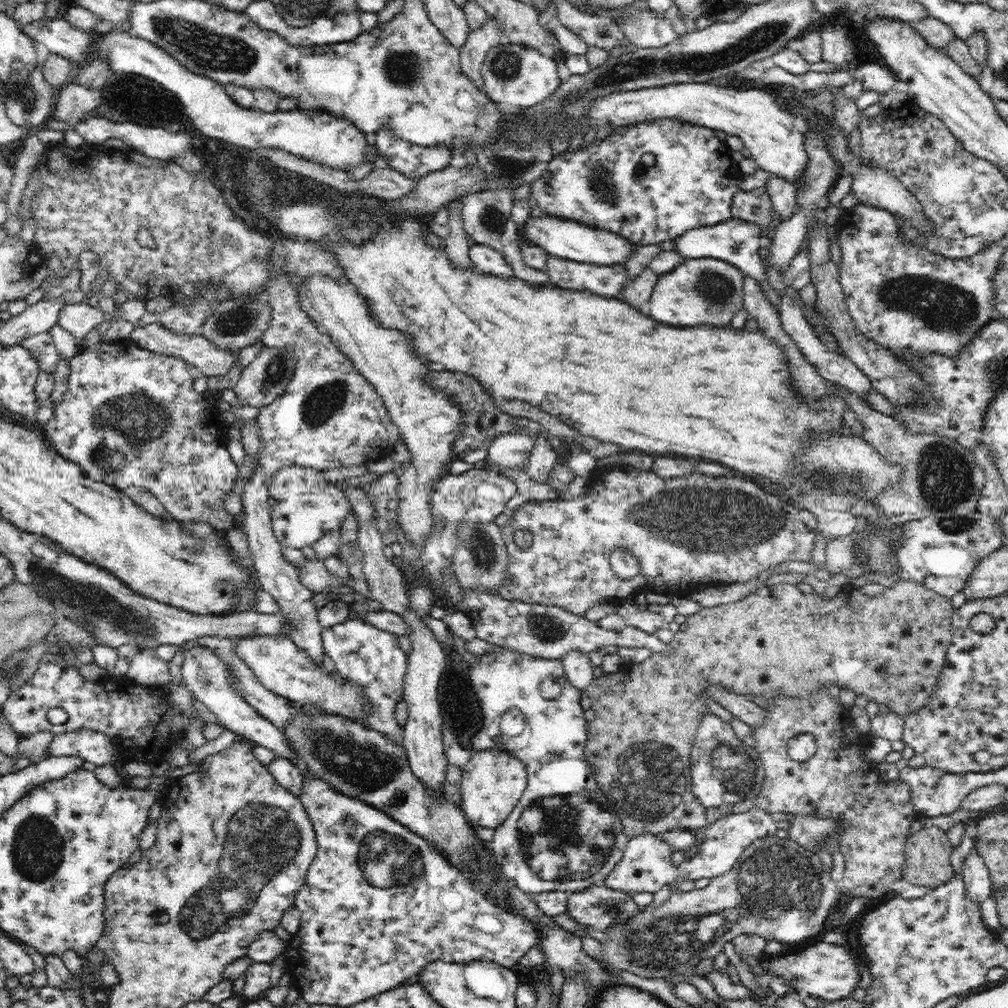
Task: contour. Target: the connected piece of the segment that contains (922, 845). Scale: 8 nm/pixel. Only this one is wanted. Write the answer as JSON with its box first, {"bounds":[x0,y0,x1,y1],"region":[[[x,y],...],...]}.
{"bounds":[904,826,953,889],"region":[[[941,826],[923,827],[919,832],[912,834],[906,843],[906,866],[904,869],[904,878],[915,885],[935,889],[937,886],[948,882],[953,875],[951,865],[951,852],[947,832]]]}

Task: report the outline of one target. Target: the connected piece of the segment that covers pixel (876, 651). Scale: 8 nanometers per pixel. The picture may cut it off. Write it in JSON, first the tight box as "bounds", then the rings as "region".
{"bounds":[585,577,955,839],"region":[[[909,577],[896,580],[891,588],[886,588],[882,594],[876,597],[868,597],[860,589],[855,589],[852,594],[838,594],[836,598],[827,601],[815,594],[804,594],[795,584],[778,584],[773,587],[760,585],[758,590],[750,592],[746,597],[742,597],[731,603],[718,604],[711,608],[702,607],[700,611],[689,615],[686,620],[686,630],[679,630],[671,640],[671,645],[675,648],[675,655],[663,657],[660,654],[652,653],[641,663],[630,663],[623,666],[620,672],[603,673],[587,687],[590,697],[592,697],[593,707],[596,711],[594,720],[589,722],[588,738],[585,744],[585,754],[588,762],[593,766],[595,779],[597,780],[600,791],[603,791],[610,799],[611,810],[616,812],[619,820],[625,826],[625,833],[632,839],[641,834],[661,836],[676,827],[690,829],[692,832],[700,830],[706,826],[705,808],[698,803],[691,791],[690,774],[690,750],[695,739],[696,728],[702,714],[708,711],[704,706],[701,696],[704,695],[705,680],[710,683],[722,683],[734,693],[748,696],[756,694],[765,697],[772,695],[776,690],[784,691],[786,695],[792,697],[807,698],[819,685],[833,683],[838,687],[852,689],[856,695],[865,695],[868,701],[876,701],[878,704],[885,704],[890,710],[908,715],[912,710],[918,710],[924,706],[935,692],[938,676],[944,663],[951,638],[953,637],[952,618],[955,612],[951,598],[940,595],[935,591],[929,590],[920,582],[914,581]]]}

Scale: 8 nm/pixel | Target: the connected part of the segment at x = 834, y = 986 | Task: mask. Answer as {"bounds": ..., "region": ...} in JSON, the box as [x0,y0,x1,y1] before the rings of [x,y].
{"bounds":[771,942,862,1001],"region":[[[820,942],[801,952],[771,959],[774,959],[772,962],[774,975],[781,975],[789,986],[795,984],[798,991],[829,1001],[852,997],[862,980],[860,958],[852,952],[850,946],[836,946],[836,944]]]}

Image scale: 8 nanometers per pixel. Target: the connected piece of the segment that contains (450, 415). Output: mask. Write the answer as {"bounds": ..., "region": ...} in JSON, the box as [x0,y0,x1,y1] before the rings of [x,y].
{"bounds":[294,274,465,554],"region":[[[306,274],[302,280],[294,284],[296,289],[296,301],[300,309],[316,326],[328,334],[332,344],[337,350],[348,358],[364,380],[372,387],[387,409],[388,416],[394,426],[399,430],[401,439],[410,453],[408,466],[398,474],[398,485],[396,489],[396,514],[399,521],[398,528],[402,529],[404,538],[413,547],[415,552],[422,554],[424,548],[430,542],[432,531],[436,530],[434,513],[432,510],[433,494],[443,478],[450,473],[450,464],[454,461],[453,444],[463,433],[465,427],[465,412],[460,403],[445,388],[435,386],[435,377],[438,366],[430,359],[420,355],[415,347],[415,336],[413,332],[400,330],[395,326],[384,326],[372,310],[369,298],[358,290],[358,287],[346,278],[338,278],[333,274]]]}

